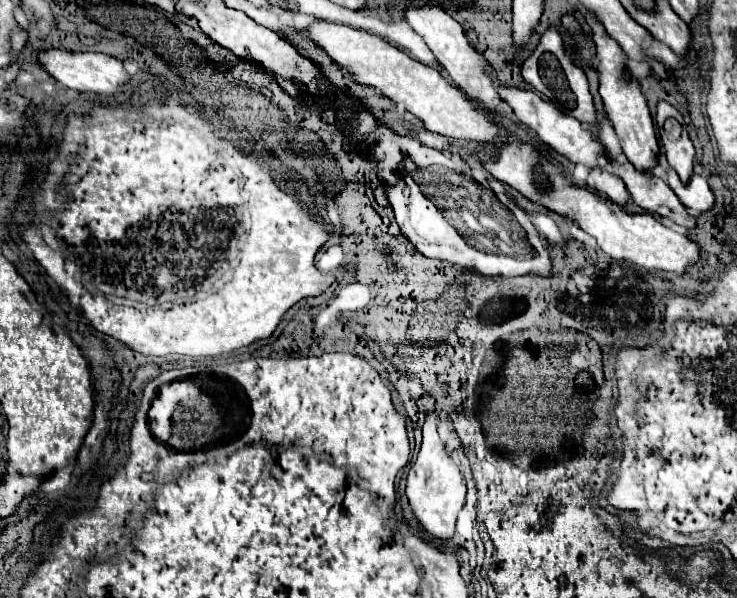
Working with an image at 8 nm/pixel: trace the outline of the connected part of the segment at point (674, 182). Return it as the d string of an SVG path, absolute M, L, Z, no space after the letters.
M674 169L668 171L668 185L678 195L680 203L694 211L708 211L714 205L714 195L704 177L692 175L688 183L682 183Z

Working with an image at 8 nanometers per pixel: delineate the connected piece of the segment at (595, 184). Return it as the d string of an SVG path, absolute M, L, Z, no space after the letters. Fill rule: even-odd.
M594 167L588 173L586 185L592 187L594 191L606 195L608 199L612 199L618 205L626 205L628 203L628 191L624 187L624 183L620 183L620 179L616 179L616 175L608 173L602 167Z

